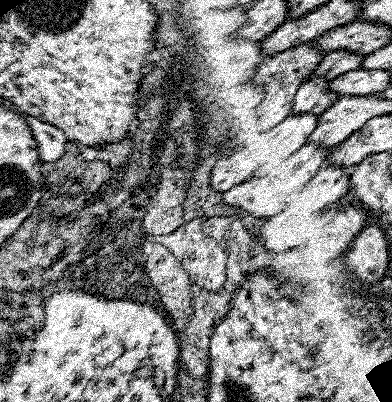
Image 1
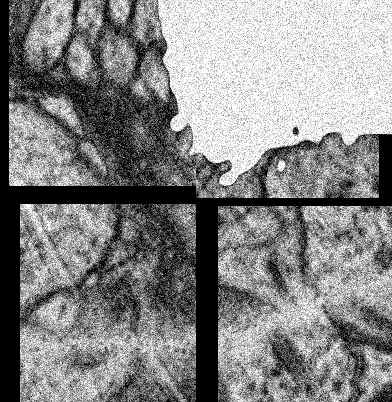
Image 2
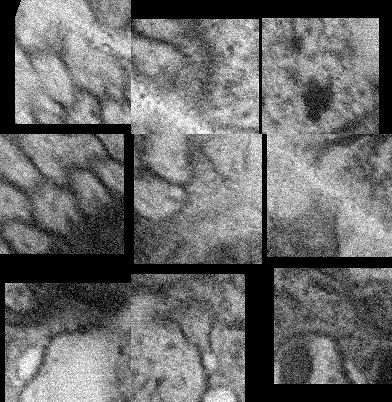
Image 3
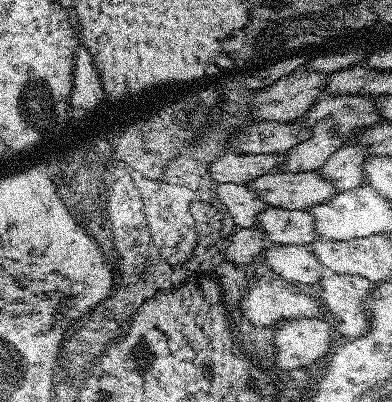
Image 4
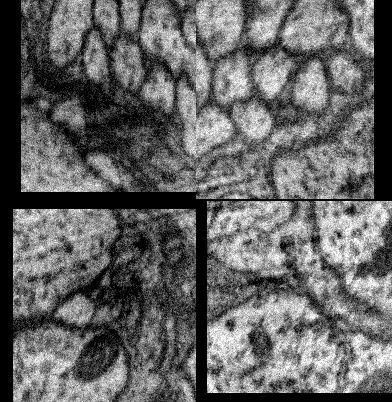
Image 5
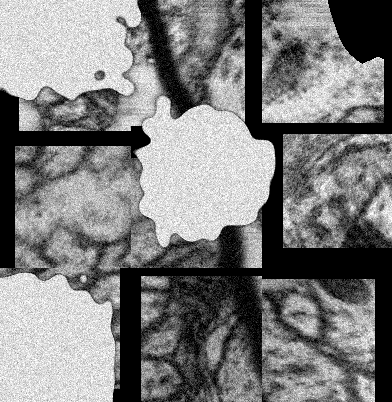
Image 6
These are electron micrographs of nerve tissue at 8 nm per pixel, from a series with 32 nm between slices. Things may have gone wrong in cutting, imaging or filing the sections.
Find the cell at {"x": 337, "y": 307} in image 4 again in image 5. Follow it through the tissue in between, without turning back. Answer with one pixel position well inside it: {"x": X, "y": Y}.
{"x": 315, "y": 26}

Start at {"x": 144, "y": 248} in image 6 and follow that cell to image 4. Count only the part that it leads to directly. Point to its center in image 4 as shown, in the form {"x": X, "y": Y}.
{"x": 237, "y": 169}

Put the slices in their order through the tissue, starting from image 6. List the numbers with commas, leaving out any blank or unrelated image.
6, 2, 5, 3, 1, 4

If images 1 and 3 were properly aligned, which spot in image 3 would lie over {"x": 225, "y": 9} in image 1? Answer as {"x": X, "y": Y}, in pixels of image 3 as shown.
{"x": 10, "y": 244}

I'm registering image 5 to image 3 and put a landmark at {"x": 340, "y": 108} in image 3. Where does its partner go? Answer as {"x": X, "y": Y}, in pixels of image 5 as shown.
{"x": 382, "y": 289}

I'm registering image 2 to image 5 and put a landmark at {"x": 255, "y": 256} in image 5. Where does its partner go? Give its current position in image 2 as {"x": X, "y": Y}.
{"x": 242, "y": 274}

